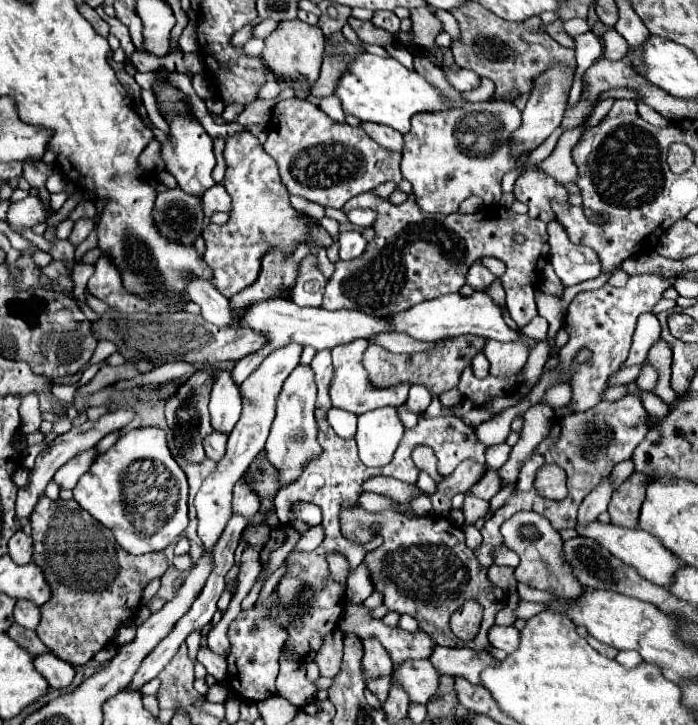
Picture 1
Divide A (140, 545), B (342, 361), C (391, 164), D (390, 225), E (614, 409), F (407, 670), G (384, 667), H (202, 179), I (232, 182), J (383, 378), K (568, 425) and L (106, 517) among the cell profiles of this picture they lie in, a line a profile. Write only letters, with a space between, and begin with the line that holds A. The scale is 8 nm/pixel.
A L
B
C
D
E K
F
G
H
I
J

